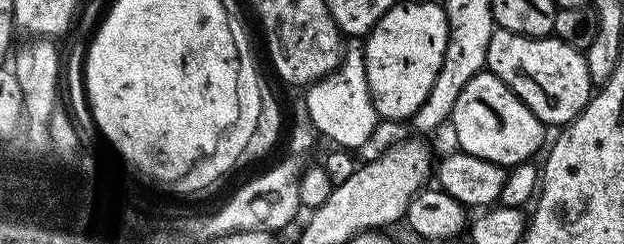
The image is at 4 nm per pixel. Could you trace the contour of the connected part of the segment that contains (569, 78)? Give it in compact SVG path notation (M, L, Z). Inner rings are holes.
M497 29L490 37L486 67L545 125L571 123L586 109L594 94L594 84L590 81L590 69L584 60L584 52L555 37L531 39Z

